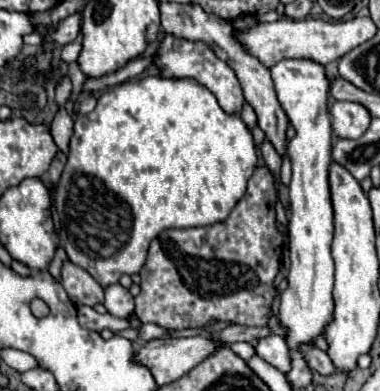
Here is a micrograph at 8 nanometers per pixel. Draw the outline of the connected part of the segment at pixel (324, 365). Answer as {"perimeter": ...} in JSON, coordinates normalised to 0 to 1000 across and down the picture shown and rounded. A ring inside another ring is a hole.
{"perimeter":[[[803,893],[803,913],[813,923],[813,934],[845,954],[845,959],[882,959],[887,939],[876,934],[876,923],[866,918],[866,908],[845,893]]]}

